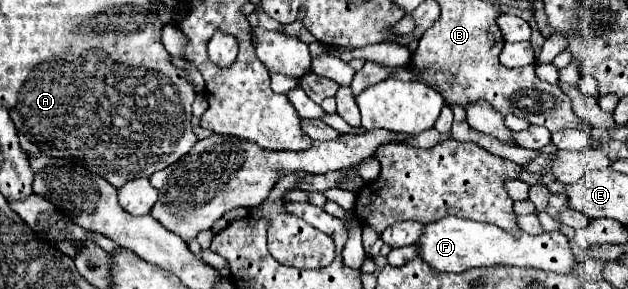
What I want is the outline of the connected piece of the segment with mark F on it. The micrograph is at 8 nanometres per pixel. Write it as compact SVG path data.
M443 217L439 221L427 223L423 233L417 239L419 257L435 271L441 273L461 273L473 267L491 267L491 265L519 265L519 267L535 267L553 273L567 273L573 271L577 265L575 257L571 255L569 241L563 233L545 233L545 235L527 235L521 233L519 237L507 235L507 231L473 219L463 217Z

